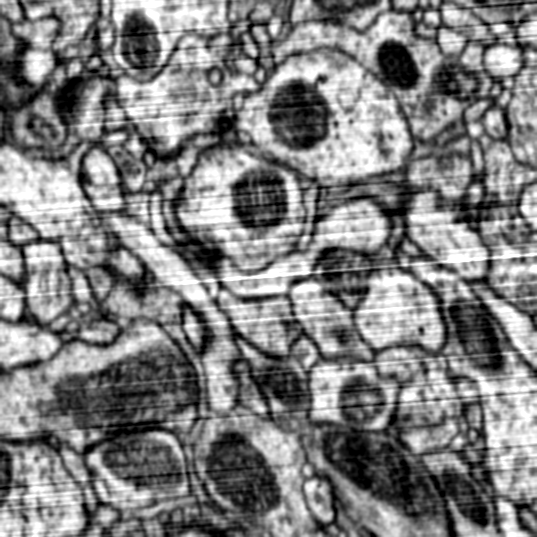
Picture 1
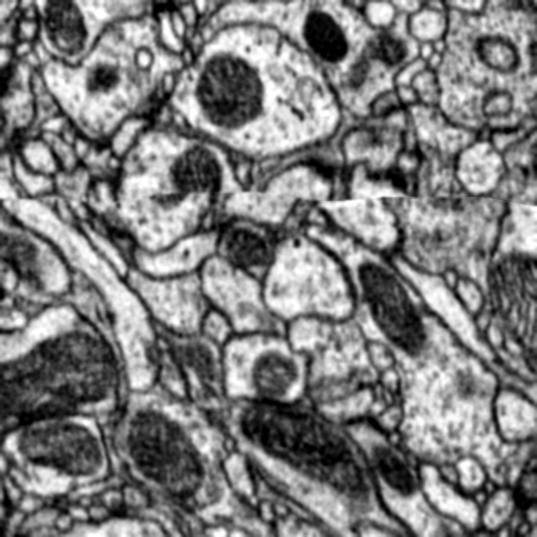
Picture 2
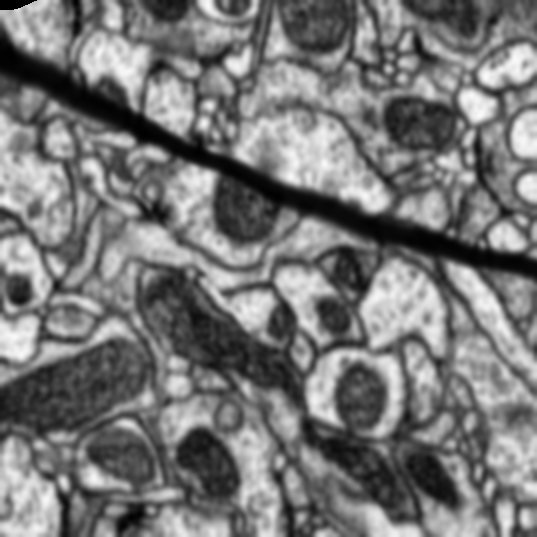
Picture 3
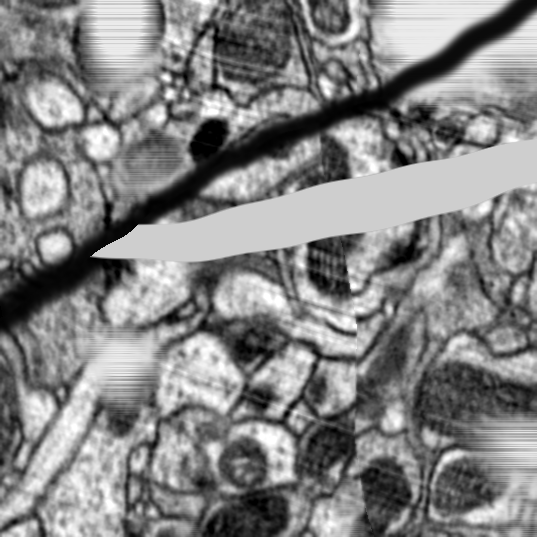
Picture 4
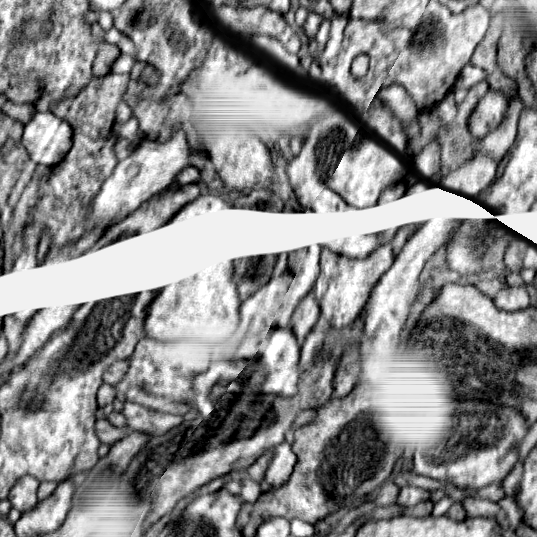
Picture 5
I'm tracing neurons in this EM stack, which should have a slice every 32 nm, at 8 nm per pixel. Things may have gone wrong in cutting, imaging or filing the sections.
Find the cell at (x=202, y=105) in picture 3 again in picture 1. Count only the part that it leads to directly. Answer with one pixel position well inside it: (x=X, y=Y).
(x=249, y=46)

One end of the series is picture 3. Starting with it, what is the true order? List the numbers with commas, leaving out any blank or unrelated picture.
3, 4, 1, 2, 5

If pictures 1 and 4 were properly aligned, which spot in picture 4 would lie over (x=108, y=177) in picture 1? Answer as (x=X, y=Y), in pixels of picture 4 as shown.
(x=468, y=136)

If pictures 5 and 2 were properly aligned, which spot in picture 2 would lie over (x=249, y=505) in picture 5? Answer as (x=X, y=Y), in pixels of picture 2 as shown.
(x=267, y=524)

